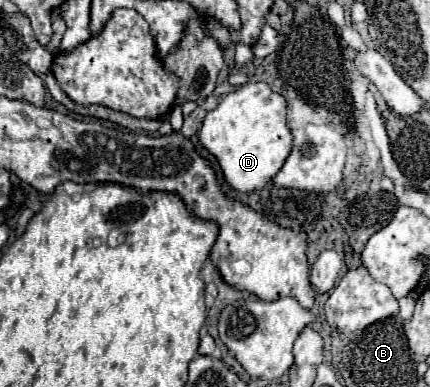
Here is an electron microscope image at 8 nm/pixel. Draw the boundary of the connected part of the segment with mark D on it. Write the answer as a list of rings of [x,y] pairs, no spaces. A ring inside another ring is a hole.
[[[247,82],[227,94],[215,110],[211,110],[199,130],[199,144],[217,158],[225,182],[235,192],[261,190],[281,170],[287,160],[293,136],[287,128],[287,102],[265,82]]]

